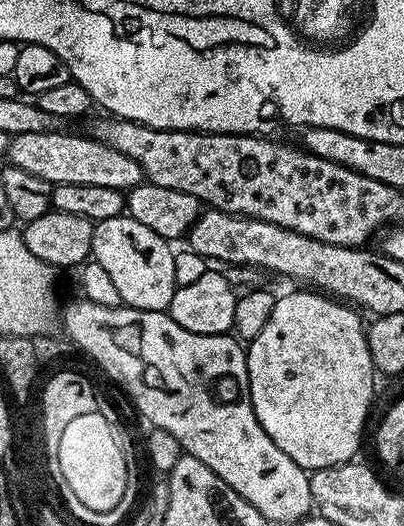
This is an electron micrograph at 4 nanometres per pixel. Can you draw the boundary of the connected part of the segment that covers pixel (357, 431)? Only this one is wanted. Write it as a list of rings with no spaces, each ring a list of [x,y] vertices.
[[[296,288],[293,294],[283,295],[281,293],[277,297],[274,312],[270,312],[270,320],[266,320],[266,328],[262,328],[262,332],[258,332],[258,336],[251,338],[246,346],[248,387],[252,397],[252,407],[258,416],[258,424],[262,424],[266,436],[270,436],[270,440],[274,440],[274,444],[278,444],[278,448],[282,448],[282,452],[286,452],[286,456],[290,456],[290,460],[294,460],[294,464],[298,464],[309,472],[331,466],[340,466],[343,462],[351,462],[357,457],[356,453],[360,450],[360,437],[364,434],[364,421],[367,420],[368,409],[372,406],[374,367],[368,347],[365,323],[360,323],[360,318],[355,313],[359,314],[351,305],[345,304],[324,292],[313,292],[308,288]]]

